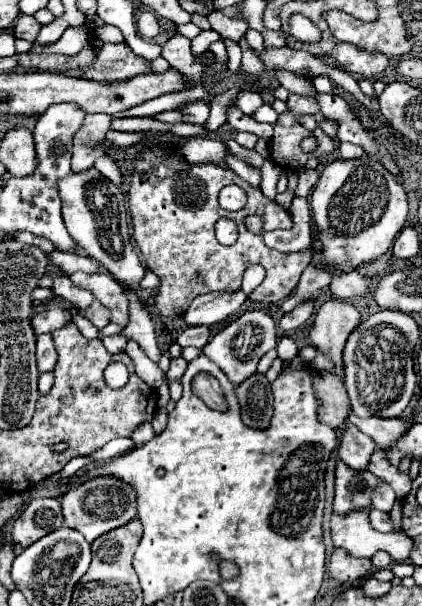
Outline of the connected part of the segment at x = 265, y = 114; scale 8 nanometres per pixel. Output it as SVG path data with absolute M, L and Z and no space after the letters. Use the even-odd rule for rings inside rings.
M264 103L264 105L258 107L250 117L252 117L254 121L260 121L260 123L272 123L272 125L274 125L274 123L276 123L276 115L278 115L278 113L276 113L268 103Z

